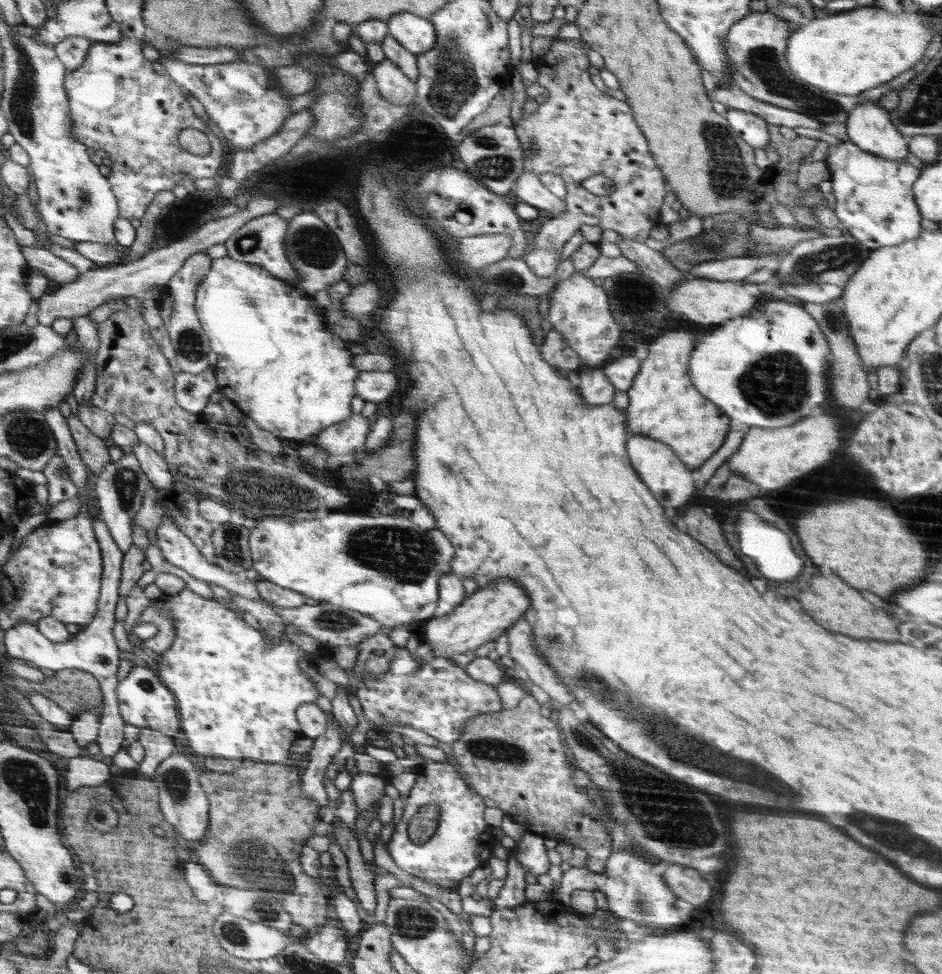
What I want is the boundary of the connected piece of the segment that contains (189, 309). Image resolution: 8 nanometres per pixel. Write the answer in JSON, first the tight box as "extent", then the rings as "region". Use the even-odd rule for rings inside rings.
{"extent":[159,250,213,374],"region":[[[207,250],[191,254],[178,273],[174,274],[167,283],[160,300],[159,313],[176,352],[175,359],[178,368],[190,374],[200,374],[209,368],[208,354],[210,354],[211,346],[208,336],[204,336],[204,327],[195,307],[195,298],[198,285],[211,270],[212,264],[213,261],[207,255]]]}

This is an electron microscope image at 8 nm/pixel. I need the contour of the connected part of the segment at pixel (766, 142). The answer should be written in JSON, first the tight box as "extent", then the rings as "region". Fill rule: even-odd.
{"extent":[724,108,770,149],"region":[[[729,108],[724,113],[729,127],[753,149],[763,149],[770,145],[769,123],[751,112]]]}

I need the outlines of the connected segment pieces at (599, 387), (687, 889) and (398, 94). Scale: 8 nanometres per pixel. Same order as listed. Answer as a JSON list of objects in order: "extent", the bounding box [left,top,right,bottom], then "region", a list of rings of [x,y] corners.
[{"extent":[575,368,615,405],"region":[[[582,368],[580,371],[575,373],[577,379],[577,389],[583,398],[583,404],[587,405],[601,405],[613,402],[615,388],[614,385],[606,378],[602,368]]]},{"extent":[663,864,712,904],"region":[[[680,864],[670,866],[663,873],[663,881],[678,896],[678,899],[682,898],[683,901],[690,902],[690,904],[702,904],[712,894],[712,886],[706,880],[702,880],[700,872],[688,870]]]},{"extent":[372,58,417,104],"region":[[[385,58],[375,63],[372,73],[380,94],[394,104],[408,104],[417,96],[415,81],[410,80],[391,60]]]}]

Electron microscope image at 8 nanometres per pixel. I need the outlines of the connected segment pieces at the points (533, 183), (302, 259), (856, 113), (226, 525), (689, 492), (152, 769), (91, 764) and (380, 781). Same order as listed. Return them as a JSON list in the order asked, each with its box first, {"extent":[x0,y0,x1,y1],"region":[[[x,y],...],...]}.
[{"extent":[512,171,566,217],"region":[[[534,171],[523,172],[516,180],[512,196],[516,201],[549,212],[552,217],[564,217],[566,212],[565,202],[544,187]]]},{"extent":[284,211,350,297],"region":[[[303,211],[288,221],[286,236],[284,236],[284,254],[294,271],[300,275],[300,282],[296,288],[314,297],[327,287],[343,280],[346,267],[350,264],[345,257],[338,237],[317,216],[315,212]]]},{"extent":[846,101,908,162],"region":[[[878,101],[857,104],[846,120],[847,134],[860,150],[878,158],[902,162],[906,160],[908,143],[893,125],[889,112]]]},{"extent":[211,521,251,573],"region":[[[230,521],[216,524],[211,539],[218,566],[236,573],[251,568],[249,532],[247,527]]]},{"extent":[627,435,695,508],"region":[[[632,435],[627,446],[628,452],[632,452],[632,464],[636,464],[636,468],[640,468],[640,476],[648,480],[648,488],[652,488],[652,492],[656,492],[656,496],[664,500],[664,508],[678,508],[694,495],[695,481],[692,479],[691,468],[681,460],[676,460],[676,453],[664,441],[658,442],[644,435]]]},{"extent":[137,727,178,780],"region":[[[142,727],[137,741],[145,751],[145,758],[138,764],[138,772],[154,780],[158,766],[176,751],[178,740],[157,730]]]},{"extent":[64,756,112,793],"region":[[[78,756],[68,762],[64,776],[64,790],[67,793],[80,787],[95,787],[112,778],[110,768],[102,764],[100,757]]]},{"extent":[349,772,389,811],"region":[[[359,772],[352,779],[349,789],[354,796],[354,806],[358,811],[371,810],[377,800],[381,800],[385,795],[384,785],[389,774],[381,772]]]}]

